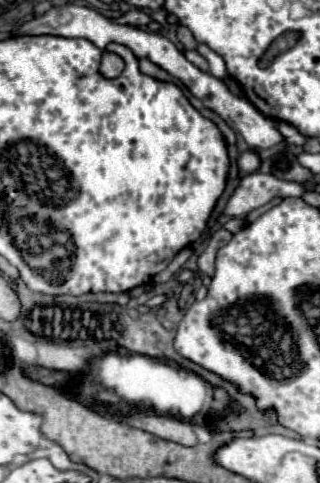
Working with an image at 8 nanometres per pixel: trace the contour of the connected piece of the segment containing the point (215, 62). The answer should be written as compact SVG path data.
M200 44L200 46L198 46L198 52L208 60L208 64L210 64L210 74L212 74L212 76L216 76L216 78L220 78L220 80L228 80L228 78L230 78L228 70L226 70L226 62L224 62L214 50L210 50L206 44Z

